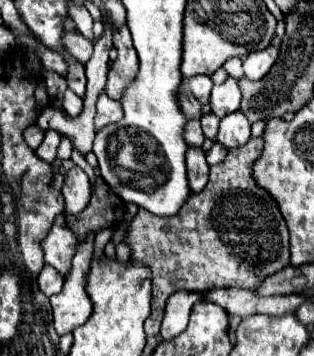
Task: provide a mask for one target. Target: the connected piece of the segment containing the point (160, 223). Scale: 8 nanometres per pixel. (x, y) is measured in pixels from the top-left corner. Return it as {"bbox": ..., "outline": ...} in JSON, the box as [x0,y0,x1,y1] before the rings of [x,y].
{"bbox":[125,138,289,336],"outline":[[[251,138],[245,146],[229,150],[227,158],[221,164],[209,166],[207,186],[197,194],[191,192],[183,208],[177,212],[177,216],[161,218],[153,216],[151,212],[145,212],[145,208],[139,208],[125,236],[125,242],[131,248],[131,258],[147,262],[153,270],[153,302],[151,302],[153,310],[149,314],[149,320],[145,322],[147,336],[159,334],[163,308],[173,292],[179,290],[209,292],[213,288],[233,288],[233,286],[255,290],[257,284],[261,284],[261,280],[265,280],[267,276],[279,272],[289,264],[287,224],[275,200],[263,188],[259,188],[251,176],[251,166],[261,156],[261,150],[263,150],[263,138]]]}

